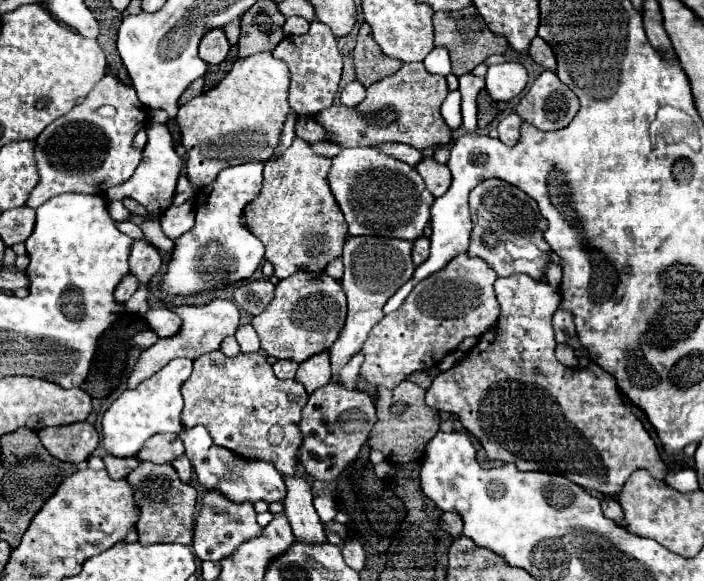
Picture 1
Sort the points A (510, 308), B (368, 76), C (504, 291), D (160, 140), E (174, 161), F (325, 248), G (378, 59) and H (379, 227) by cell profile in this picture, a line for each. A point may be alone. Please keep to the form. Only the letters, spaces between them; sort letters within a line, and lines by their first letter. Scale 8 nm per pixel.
A C
B G
D E
F
H

